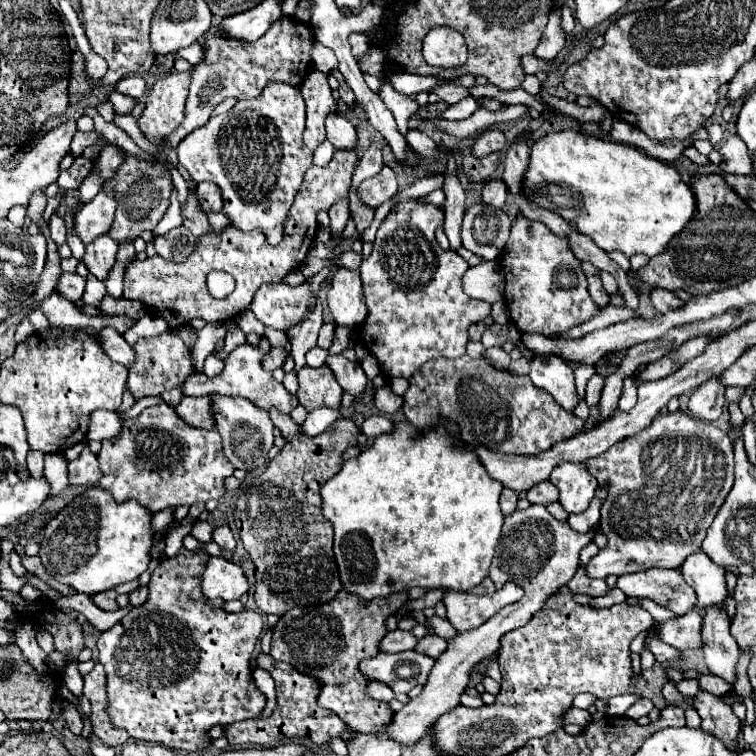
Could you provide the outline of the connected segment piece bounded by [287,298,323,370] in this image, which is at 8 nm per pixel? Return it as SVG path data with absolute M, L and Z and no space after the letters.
M317 298L315 310L303 324L297 324L287 330L287 338L291 342L291 356L295 358L295 370L301 370L305 366L305 352L317 346L317 334L323 326L323 306L321 298Z

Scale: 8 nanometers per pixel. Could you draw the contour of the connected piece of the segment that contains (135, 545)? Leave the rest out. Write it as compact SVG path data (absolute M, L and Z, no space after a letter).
M91 486L47 524L39 556L49 576L57 582L65 582L77 592L91 596L111 590L117 584L137 580L149 568L155 538L151 518L153 512L139 502L127 500L119 504L109 490Z

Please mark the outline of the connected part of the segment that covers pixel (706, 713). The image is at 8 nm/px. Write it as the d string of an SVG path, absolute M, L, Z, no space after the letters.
M703 688L695 694L693 700L695 700L693 706L701 716L701 728L709 730L709 734L717 734L717 738L721 738L727 746L731 746L737 740L741 728L741 722L733 714L731 706Z

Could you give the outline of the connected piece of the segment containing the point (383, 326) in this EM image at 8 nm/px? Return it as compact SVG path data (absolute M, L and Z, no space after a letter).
M409 198L391 208L391 212L377 230L371 256L363 260L359 268L369 314L365 322L357 328L355 336L369 346L371 354L381 366L381 372L389 378L411 378L431 358L463 356L469 342L469 326L485 320L491 314L491 304L473 300L463 292L461 278L469 270L469 264L457 252L443 250L435 240L435 230L445 222L443 208L421 200L423 198Z

